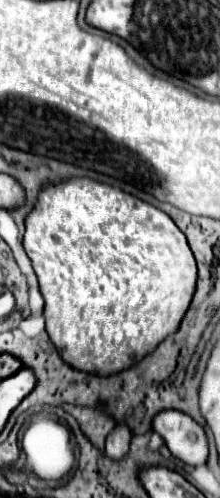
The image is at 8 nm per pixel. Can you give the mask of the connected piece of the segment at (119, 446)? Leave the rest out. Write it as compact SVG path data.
M124 423L116 425L116 433L106 439L106 455L108 455L108 459L120 461L122 457L126 457L128 451L130 451L130 447L128 447L130 439L132 439L132 433L128 431L128 427L124 427Z

